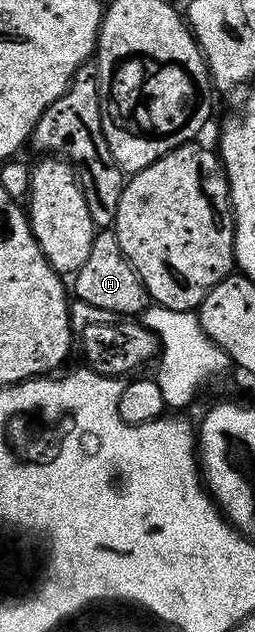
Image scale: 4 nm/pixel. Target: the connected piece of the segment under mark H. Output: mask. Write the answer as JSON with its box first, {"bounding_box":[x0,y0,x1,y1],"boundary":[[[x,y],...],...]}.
{"bounding_box":[72,228,152,316],"boundary":[[[102,228],[95,233],[92,248],[88,251],[88,260],[84,260],[84,264],[80,264],[80,268],[74,271],[72,281],[75,299],[119,316],[141,316],[152,302],[150,293],[144,288],[137,272],[130,267],[130,261],[123,256],[120,244],[110,228]]]}

